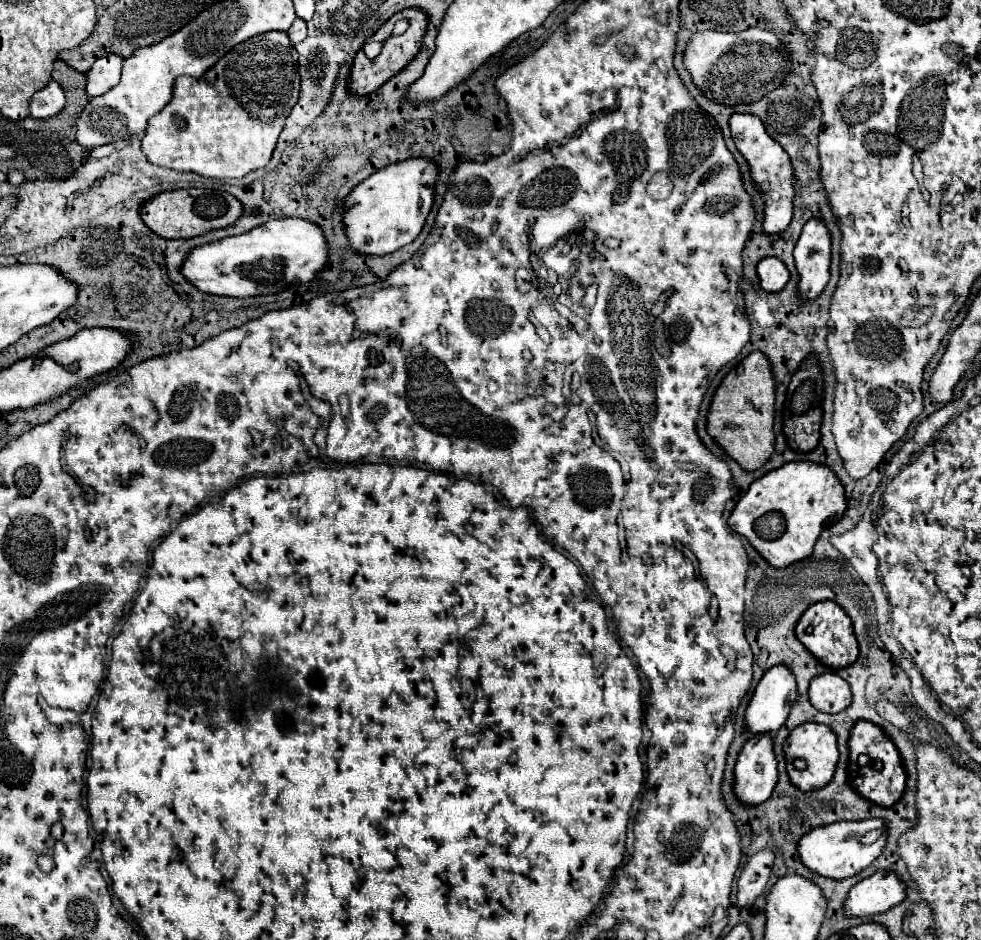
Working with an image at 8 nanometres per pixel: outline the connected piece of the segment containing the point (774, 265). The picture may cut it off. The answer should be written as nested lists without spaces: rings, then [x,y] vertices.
[[[763,258],[759,264],[757,264],[757,274],[759,274],[759,280],[761,280],[761,288],[767,290],[767,292],[779,292],[787,286],[789,282],[789,270],[787,266],[779,260],[779,258]]]

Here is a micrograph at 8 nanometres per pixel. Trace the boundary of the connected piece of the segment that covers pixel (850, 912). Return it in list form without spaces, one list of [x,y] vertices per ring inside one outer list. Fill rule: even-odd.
[[[875,872],[857,882],[845,900],[847,916],[873,916],[901,904],[907,896],[905,882],[895,872]]]

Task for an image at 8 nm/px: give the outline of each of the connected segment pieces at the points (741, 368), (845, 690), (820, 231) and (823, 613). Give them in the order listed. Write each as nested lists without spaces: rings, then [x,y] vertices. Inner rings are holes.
[[[753,352],[733,368],[717,388],[707,416],[707,430],[737,460],[745,470],[761,468],[775,452],[775,378],[771,376],[771,362],[761,352]]]
[[[825,672],[811,680],[809,700],[817,710],[837,714],[851,704],[851,688],[837,672]]]
[[[811,218],[801,232],[793,254],[801,276],[799,294],[805,300],[813,300],[831,278],[831,236],[827,224],[823,224],[819,218]]]
[[[825,600],[825,602],[817,602],[811,608],[807,608],[807,612],[803,614],[803,618],[799,620],[795,628],[795,634],[803,642],[803,646],[829,668],[843,668],[857,660],[859,644],[853,632],[851,618],[847,616],[847,612],[843,612],[843,608],[837,602]]]

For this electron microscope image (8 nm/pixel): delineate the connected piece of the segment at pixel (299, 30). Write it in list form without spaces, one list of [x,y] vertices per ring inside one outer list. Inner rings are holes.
[[[295,18],[295,22],[293,22],[293,24],[291,24],[291,28],[287,30],[287,34],[289,34],[289,38],[291,38],[291,44],[305,40],[305,26],[307,26],[307,22],[305,22],[305,20]]]

